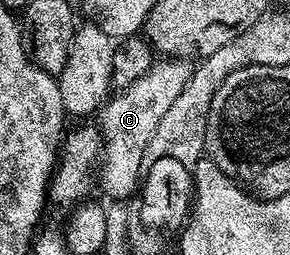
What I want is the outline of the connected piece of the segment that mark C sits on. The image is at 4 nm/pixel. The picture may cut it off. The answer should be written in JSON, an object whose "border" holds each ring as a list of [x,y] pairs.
{"border":[[[162,58],[154,62],[149,71],[143,73],[143,77],[139,77],[139,81],[114,94],[100,108],[102,111],[99,130],[107,154],[99,169],[99,187],[102,187],[111,198],[125,199],[133,190],[133,194],[138,190],[143,179],[140,173],[143,151],[147,148],[147,143],[155,133],[155,129],[159,127],[159,121],[162,120],[167,109],[174,104],[175,97],[183,92],[190,72],[191,67],[188,62]]]}

